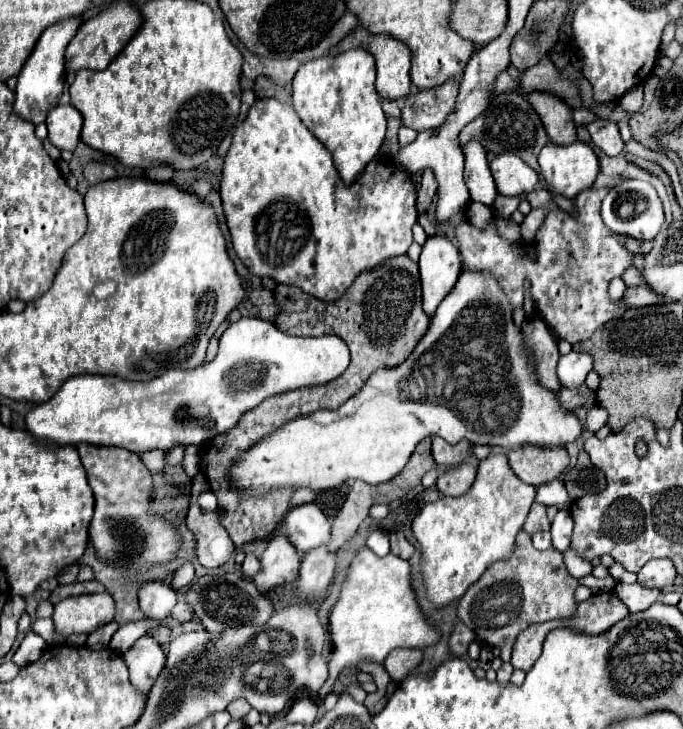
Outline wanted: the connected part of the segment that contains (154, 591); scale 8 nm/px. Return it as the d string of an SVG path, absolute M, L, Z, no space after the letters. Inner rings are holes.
M151 581L139 589L139 605L149 619L163 621L173 611L175 601L177 601L175 591L165 583Z

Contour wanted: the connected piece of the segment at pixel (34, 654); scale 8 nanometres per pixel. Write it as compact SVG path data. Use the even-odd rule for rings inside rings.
M29 631L29 633L25 635L25 639L21 641L19 649L15 651L13 661L15 661L19 667L25 667L29 661L31 661L31 663L37 661L37 659L41 657L43 649L45 649L45 641L43 641L39 635L35 635L33 631Z

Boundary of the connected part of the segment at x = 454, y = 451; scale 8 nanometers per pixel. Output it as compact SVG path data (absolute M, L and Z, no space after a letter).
M433 437L433 459L437 465L459 465L469 457L469 449L471 449L469 441L449 445L441 437Z

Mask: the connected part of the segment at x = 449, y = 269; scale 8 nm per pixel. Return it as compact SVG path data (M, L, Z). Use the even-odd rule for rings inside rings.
M429 237L419 257L423 309L429 317L435 315L437 305L453 291L461 275L459 249L447 237Z

